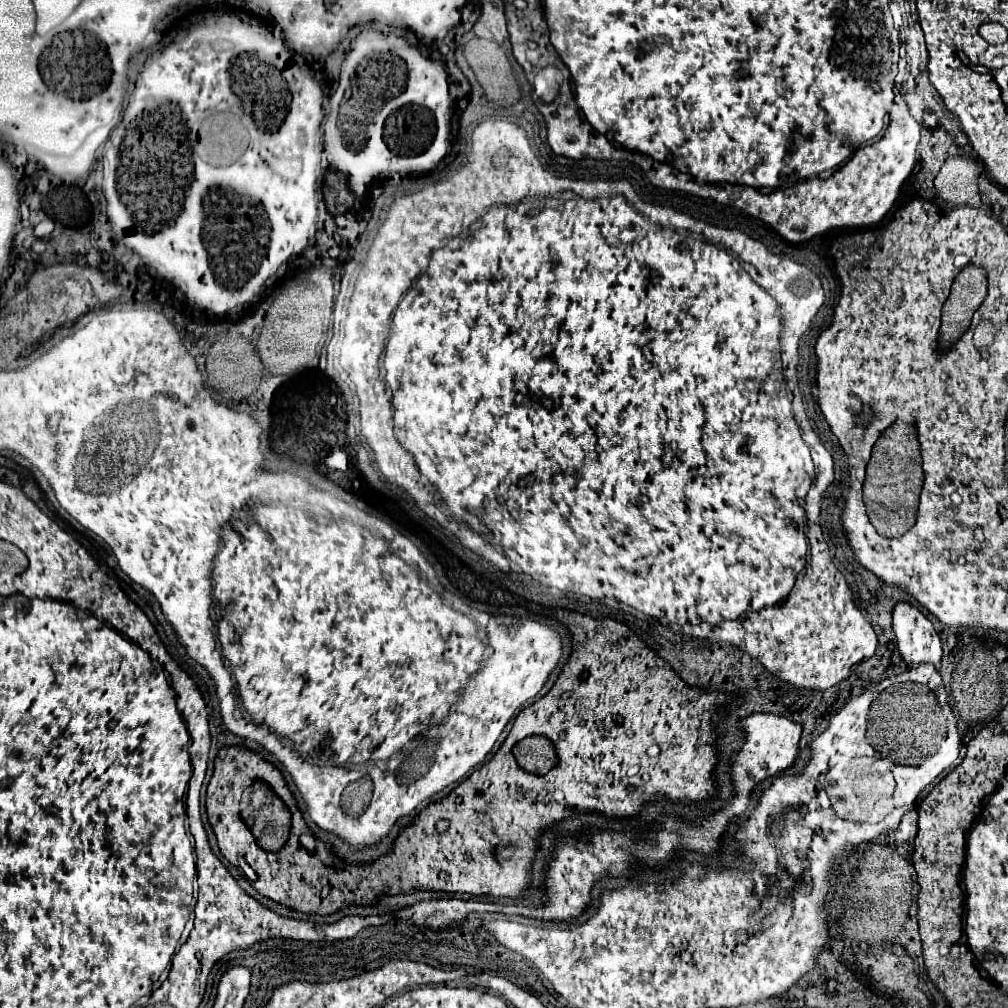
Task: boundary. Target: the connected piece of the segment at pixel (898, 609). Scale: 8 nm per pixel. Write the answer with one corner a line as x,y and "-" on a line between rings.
899,602
893,608
893,630
897,636
897,648
903,656
903,660
909,666
919,666
919,664
933,664
937,670
941,666
941,638
935,630
935,626
931,624
931,620
915,606
907,604
907,602

